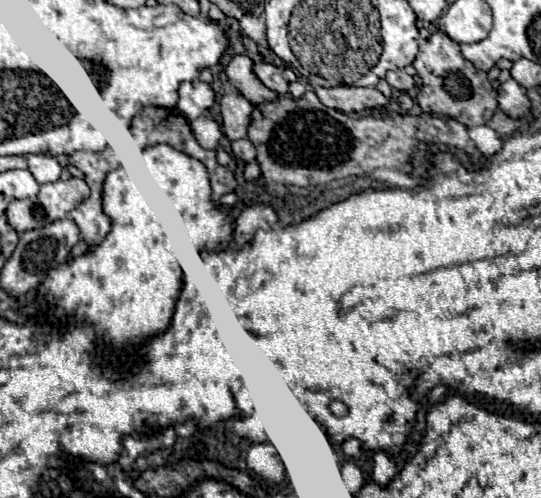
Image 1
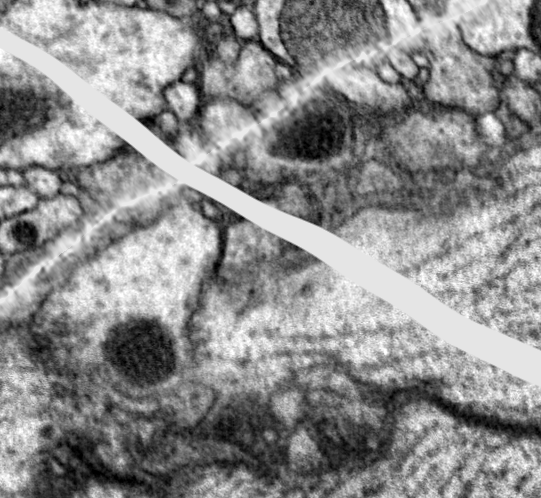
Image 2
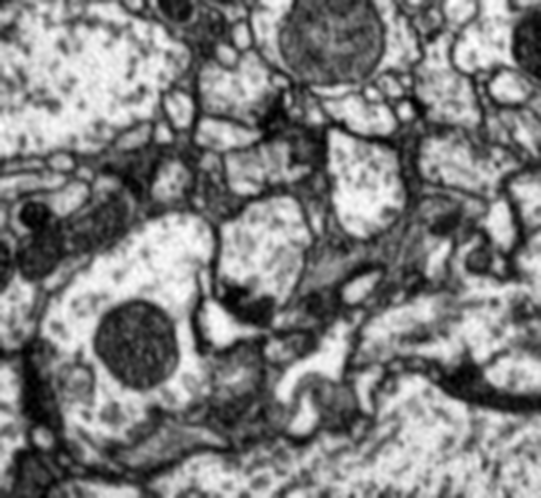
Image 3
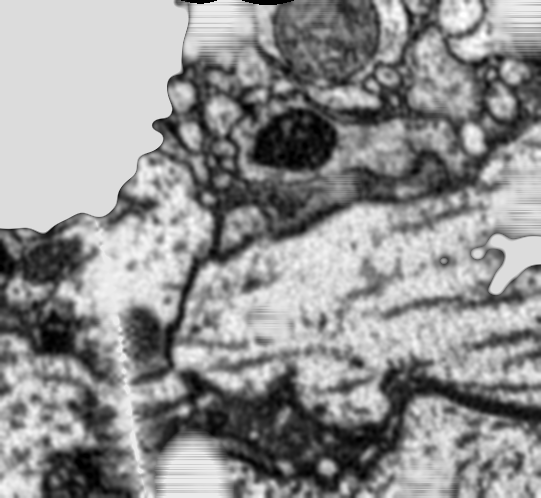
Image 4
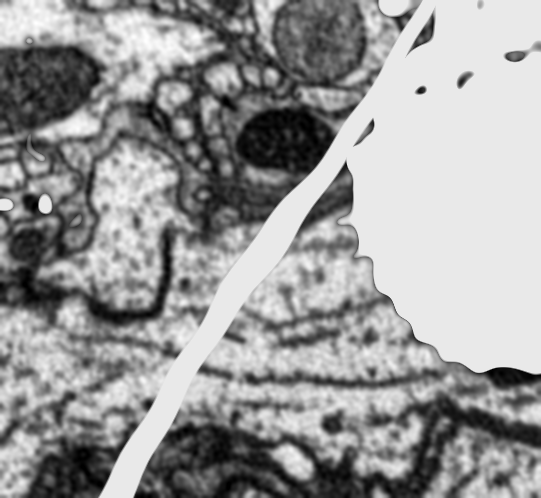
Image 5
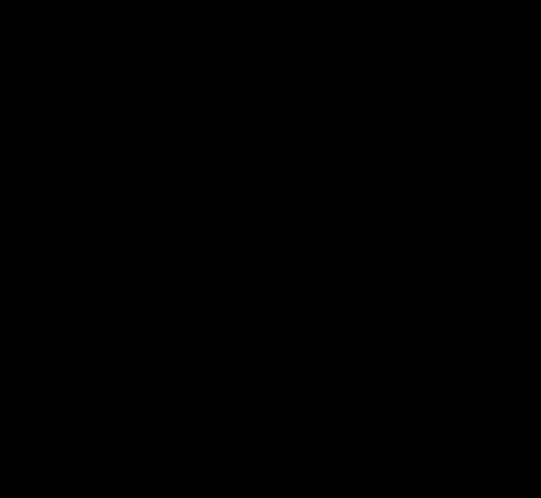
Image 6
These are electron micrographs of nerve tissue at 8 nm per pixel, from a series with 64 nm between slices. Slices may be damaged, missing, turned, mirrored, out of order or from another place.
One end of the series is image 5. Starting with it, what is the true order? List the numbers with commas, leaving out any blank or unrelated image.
5, 1, 4, 2, 3

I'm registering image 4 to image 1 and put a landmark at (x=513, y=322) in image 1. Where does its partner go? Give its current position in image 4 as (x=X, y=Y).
(x=490, y=325)

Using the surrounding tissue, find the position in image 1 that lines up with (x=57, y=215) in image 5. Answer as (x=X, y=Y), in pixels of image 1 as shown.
(x=66, y=224)

